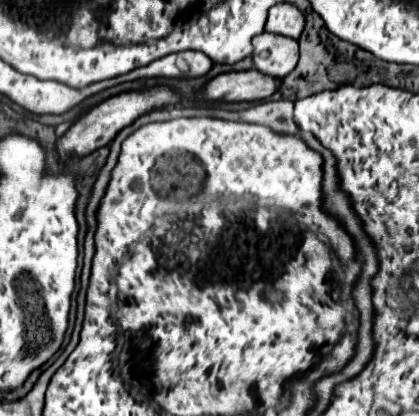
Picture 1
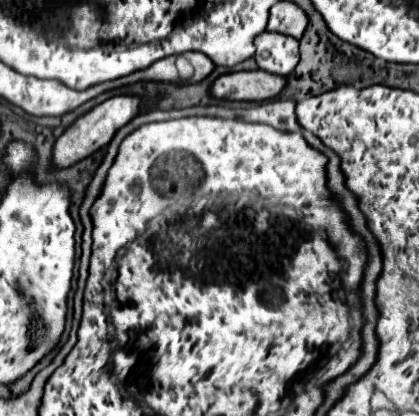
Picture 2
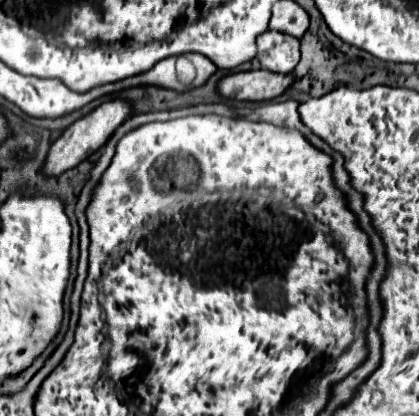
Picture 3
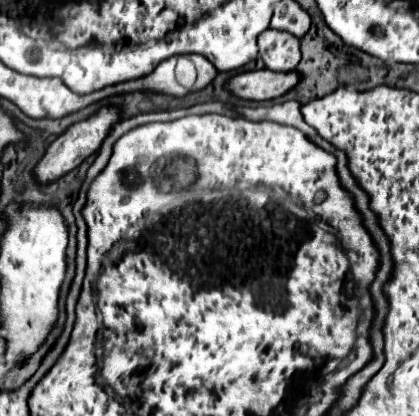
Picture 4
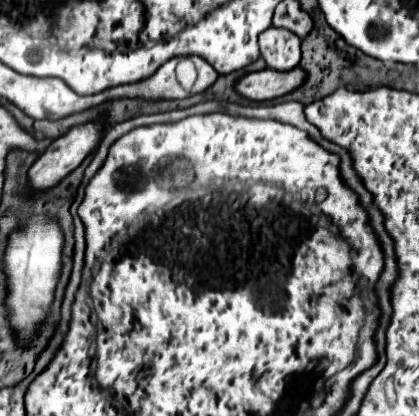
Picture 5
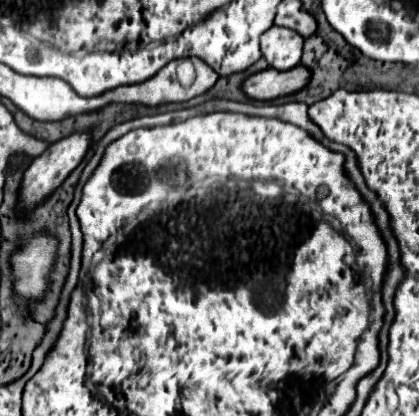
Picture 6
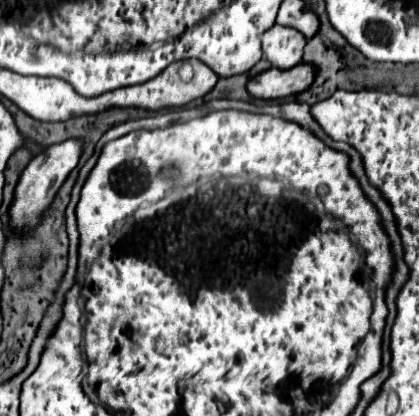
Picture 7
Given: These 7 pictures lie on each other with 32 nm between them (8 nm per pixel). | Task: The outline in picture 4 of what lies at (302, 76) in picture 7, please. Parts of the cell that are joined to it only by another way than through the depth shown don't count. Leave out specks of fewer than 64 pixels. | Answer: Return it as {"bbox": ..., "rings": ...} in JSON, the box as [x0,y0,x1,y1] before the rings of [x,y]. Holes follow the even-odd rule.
{"bbox":[224,70,298,100],"rings":[[[254,70],[242,72],[230,78],[224,88],[228,94],[242,100],[272,100],[286,94],[298,82],[296,72],[280,74],[272,70]]]}

